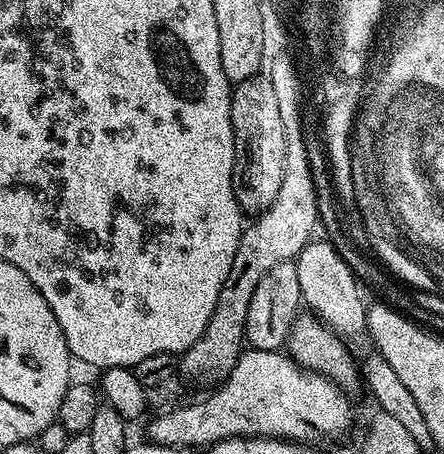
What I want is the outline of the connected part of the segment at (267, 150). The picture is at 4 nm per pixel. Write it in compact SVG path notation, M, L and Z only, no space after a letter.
M260 73L234 84L231 92L231 124L235 134L233 193L239 207L255 217L273 205L285 174L286 133L270 74Z

